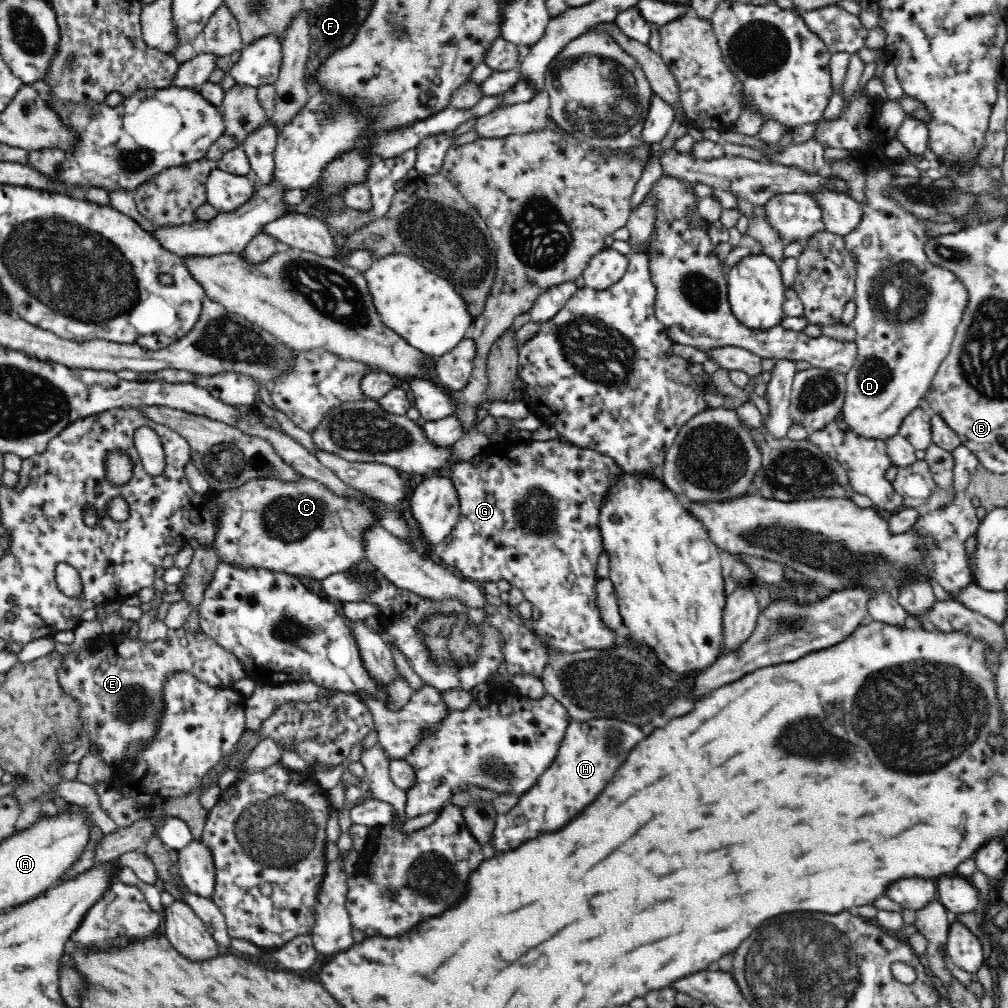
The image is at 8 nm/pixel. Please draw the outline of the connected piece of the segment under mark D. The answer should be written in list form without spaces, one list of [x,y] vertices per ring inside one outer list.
[[[876,172],[876,174],[868,174],[868,182],[864,188],[864,194],[866,200],[862,202],[862,209],[864,209],[864,218],[860,222],[858,229],[854,230],[844,237],[844,242],[847,243],[847,251],[856,263],[856,282],[855,282],[855,294],[853,295],[854,302],[856,304],[855,318],[852,322],[852,326],[856,332],[855,341],[858,345],[858,358],[856,358],[855,365],[846,373],[847,380],[847,392],[844,407],[842,408],[841,415],[844,421],[856,431],[866,437],[884,439],[889,436],[895,435],[900,430],[900,424],[904,421],[904,418],[915,410],[922,398],[931,390],[932,382],[936,376],[936,372],[943,364],[944,359],[950,353],[952,342],[956,336],[957,328],[960,322],[962,322],[962,316],[968,308],[968,302],[970,302],[970,293],[968,293],[968,287],[964,285],[964,281],[951,270],[942,268],[935,265],[928,260],[927,255],[923,251],[922,243],[926,237],[926,222],[920,222],[917,218],[914,218],[911,214],[904,212],[891,198],[886,198],[882,194],[882,190],[886,190],[886,186],[890,184],[890,172]]]

